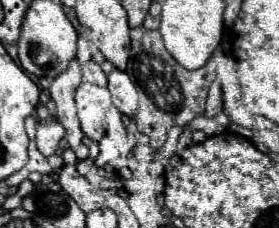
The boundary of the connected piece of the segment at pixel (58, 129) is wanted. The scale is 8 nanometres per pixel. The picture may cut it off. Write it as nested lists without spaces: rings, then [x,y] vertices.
[[[55,121],[55,123],[41,123],[41,125],[37,127],[37,135],[35,135],[37,149],[39,149],[45,157],[53,155],[55,149],[57,149],[59,139],[63,137],[63,133],[65,133],[65,129],[63,129],[61,123],[57,123],[57,121]]]

